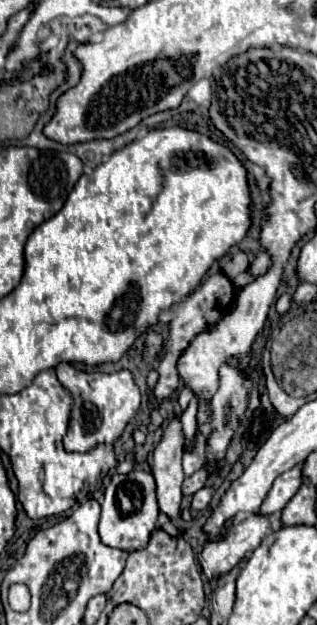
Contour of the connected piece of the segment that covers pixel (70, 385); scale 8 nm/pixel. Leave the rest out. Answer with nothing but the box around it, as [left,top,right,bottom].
[56,363,142,453]

